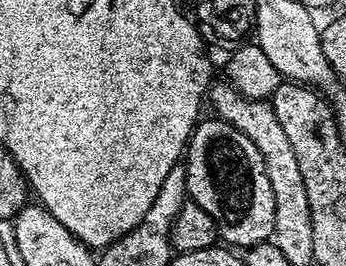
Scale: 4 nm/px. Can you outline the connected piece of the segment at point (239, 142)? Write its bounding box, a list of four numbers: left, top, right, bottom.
[185,116,273,248]

